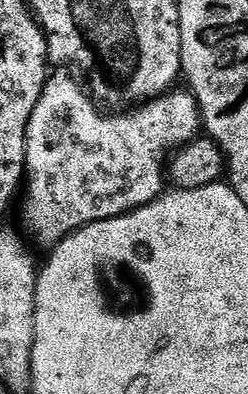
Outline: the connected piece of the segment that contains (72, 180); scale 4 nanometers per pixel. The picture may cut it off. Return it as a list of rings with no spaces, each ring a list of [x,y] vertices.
[[[69,71],[55,72],[47,79],[26,131],[26,228],[47,246],[59,244],[69,233],[88,224],[124,216],[157,200],[168,184],[171,155],[195,139],[202,128],[202,112],[189,90],[171,90],[155,100],[111,114],[95,103],[91,93],[66,73]]]

